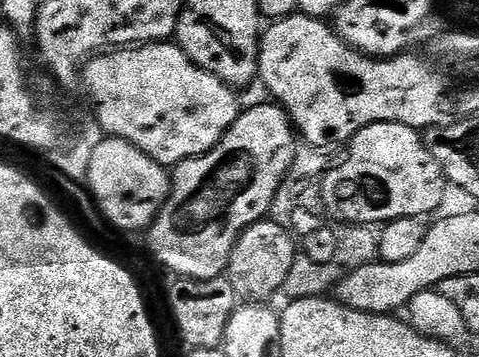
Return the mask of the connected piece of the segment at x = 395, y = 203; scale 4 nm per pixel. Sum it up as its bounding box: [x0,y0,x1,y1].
[322,123,447,225]

